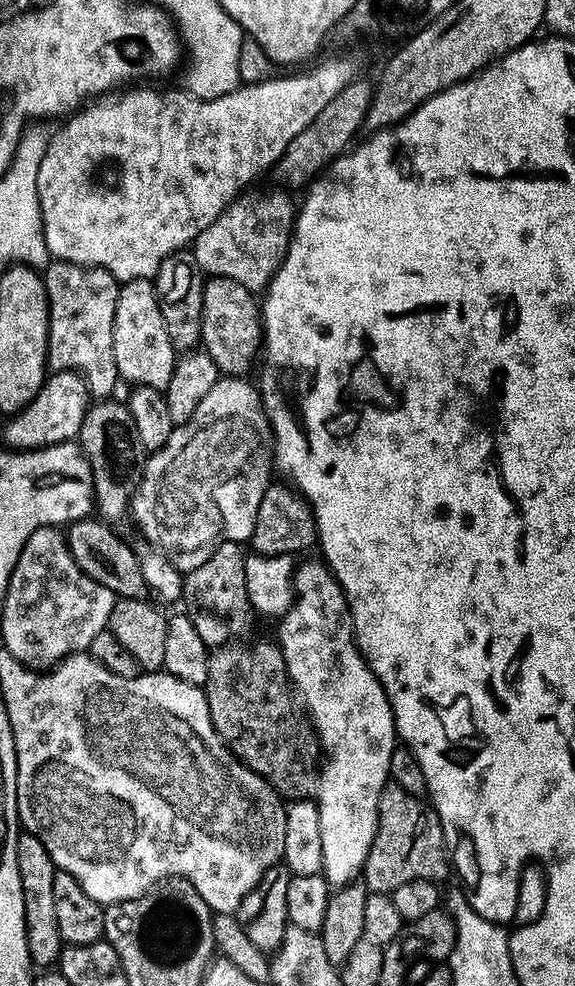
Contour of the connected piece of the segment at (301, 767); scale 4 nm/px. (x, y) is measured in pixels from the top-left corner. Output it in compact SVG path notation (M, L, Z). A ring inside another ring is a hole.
M256 640L253 644L240 644L244 642L229 642L221 644L211 649L208 658L208 680L202 685L204 696L208 699L210 706L210 718L214 722L214 730L219 734L220 741L232 751L240 763L246 765L252 772L257 772L263 780L268 781L273 789L281 797L287 798L308 798L315 793L318 787L318 761L322 756L322 749L319 740L316 738L316 729L312 727L307 715L302 711L301 705L298 703L298 697L293 689L292 681L288 679L288 671L286 670L286 662L284 655L280 649L279 643L268 640Z

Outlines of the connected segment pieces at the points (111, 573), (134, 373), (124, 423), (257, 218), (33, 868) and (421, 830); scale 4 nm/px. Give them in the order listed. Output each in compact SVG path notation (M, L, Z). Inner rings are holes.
M85 518L73 520L66 528L68 549L86 576L94 578L102 586L106 586L117 597L141 599L149 595L148 583L144 581L144 575L140 572L140 560L138 552L131 548L120 536L115 536L108 528L109 525L100 518Z
M125 280L123 283L121 283L120 286L120 293L118 294L118 306L114 310L114 362L116 363L116 369L120 371L120 380L126 382L126 380L129 380L129 385L132 386L150 386L151 388L158 388L158 389L165 389L168 387L168 383L170 382L170 378L174 374L174 366L176 365L176 361L178 359L178 350L173 346L173 344L170 342L170 334L166 334L166 326L162 322L162 310L160 309L160 298L156 295L156 286L155 283L153 283L152 280Z
M104 398L93 403L80 427L78 443L82 455L92 467L95 511L108 522L120 520L124 515L127 517L146 459L144 447L138 438L138 426L134 426L127 403L120 401L119 404L116 398Z
M276 188L269 192L249 191L237 196L213 224L206 226L206 230L196 236L190 251L201 273L242 282L242 286L254 294L263 293L267 289L288 252L298 211L294 200L292 204L291 198L287 196L289 193Z
M21 831L16 843L16 857L18 878L22 882L24 895L24 917L30 958L37 967L48 968L59 961L62 947L58 934L58 917L54 911L54 874L58 869L40 837L29 832Z
M389 783L380 791L378 826L370 854L364 863L362 883L369 892L392 893L405 882L434 880L444 882L448 876L448 855L444 827L435 808L427 799L410 794Z

